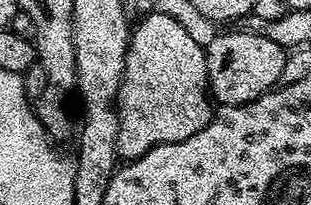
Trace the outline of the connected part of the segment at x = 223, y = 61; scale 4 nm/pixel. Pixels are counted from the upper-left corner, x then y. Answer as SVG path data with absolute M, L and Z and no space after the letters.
M238 32L223 33L205 45L207 87L219 105L244 105L265 95L280 84L281 71L285 71L288 50L273 43L273 39L265 39L265 35Z

